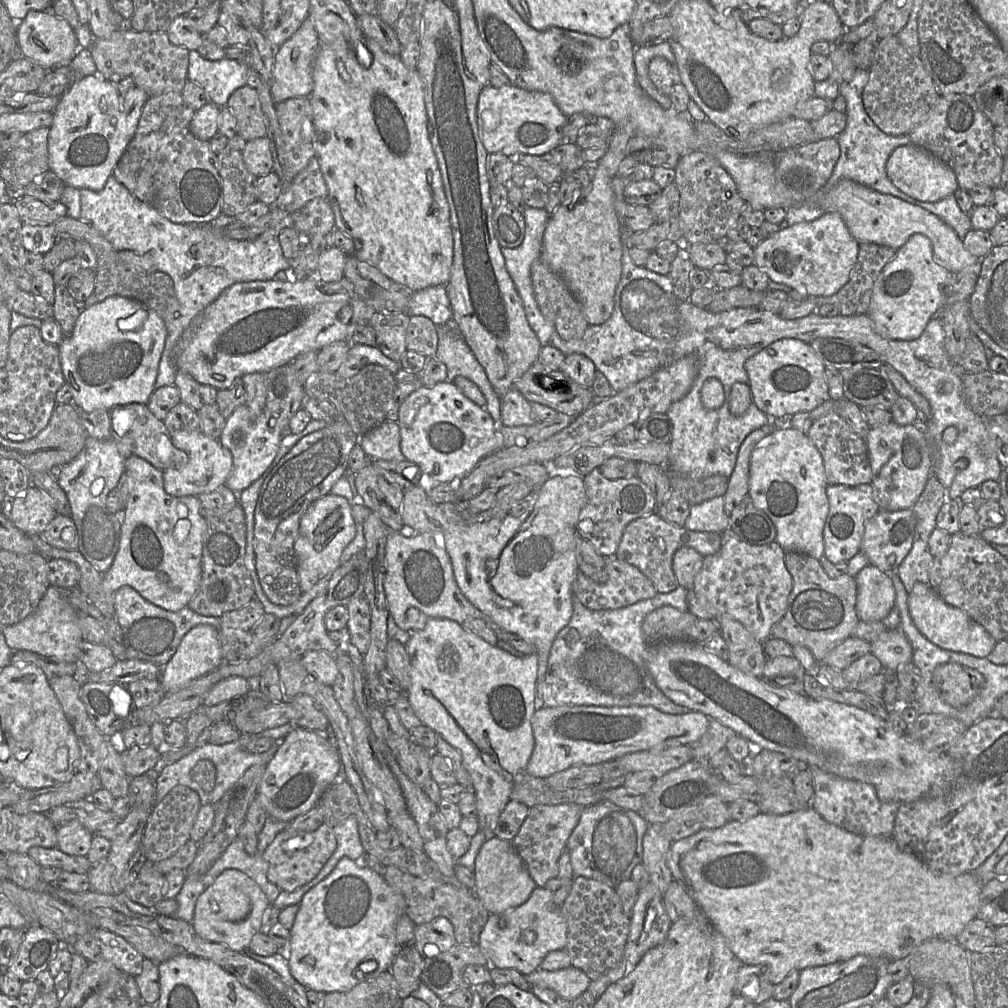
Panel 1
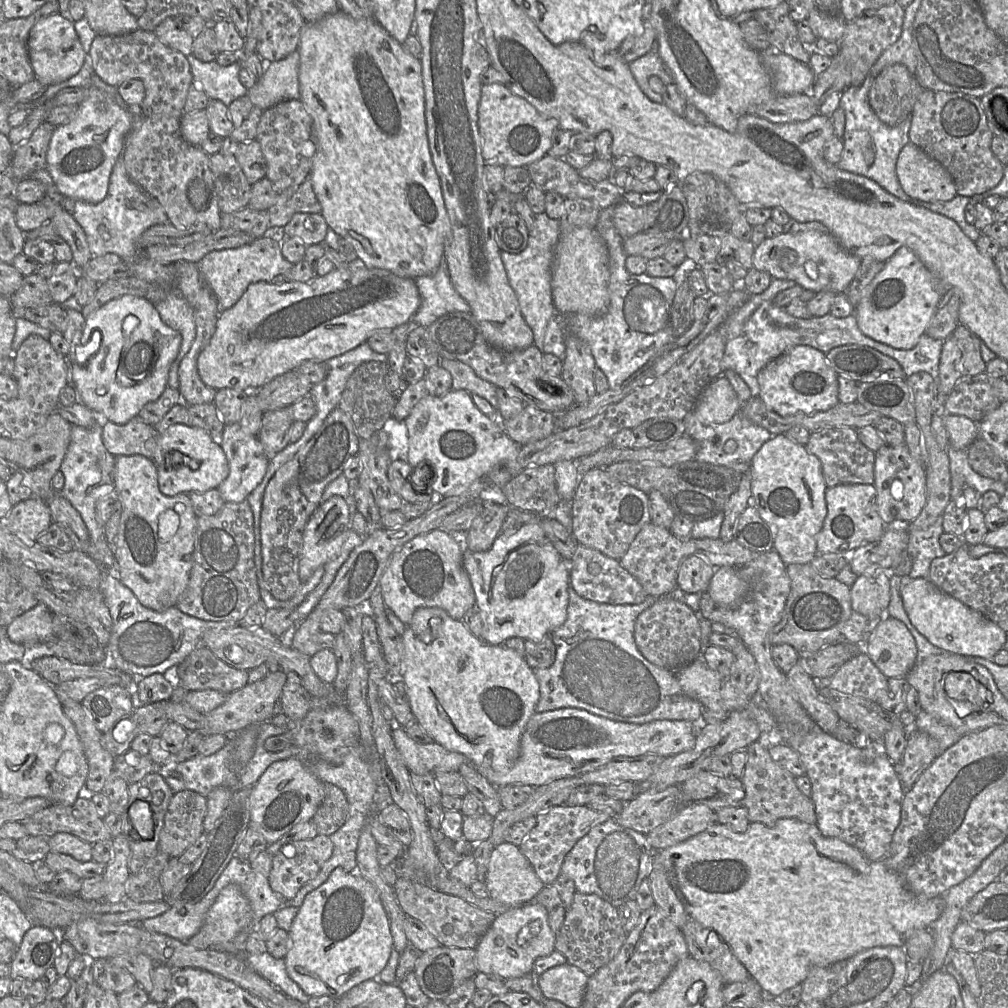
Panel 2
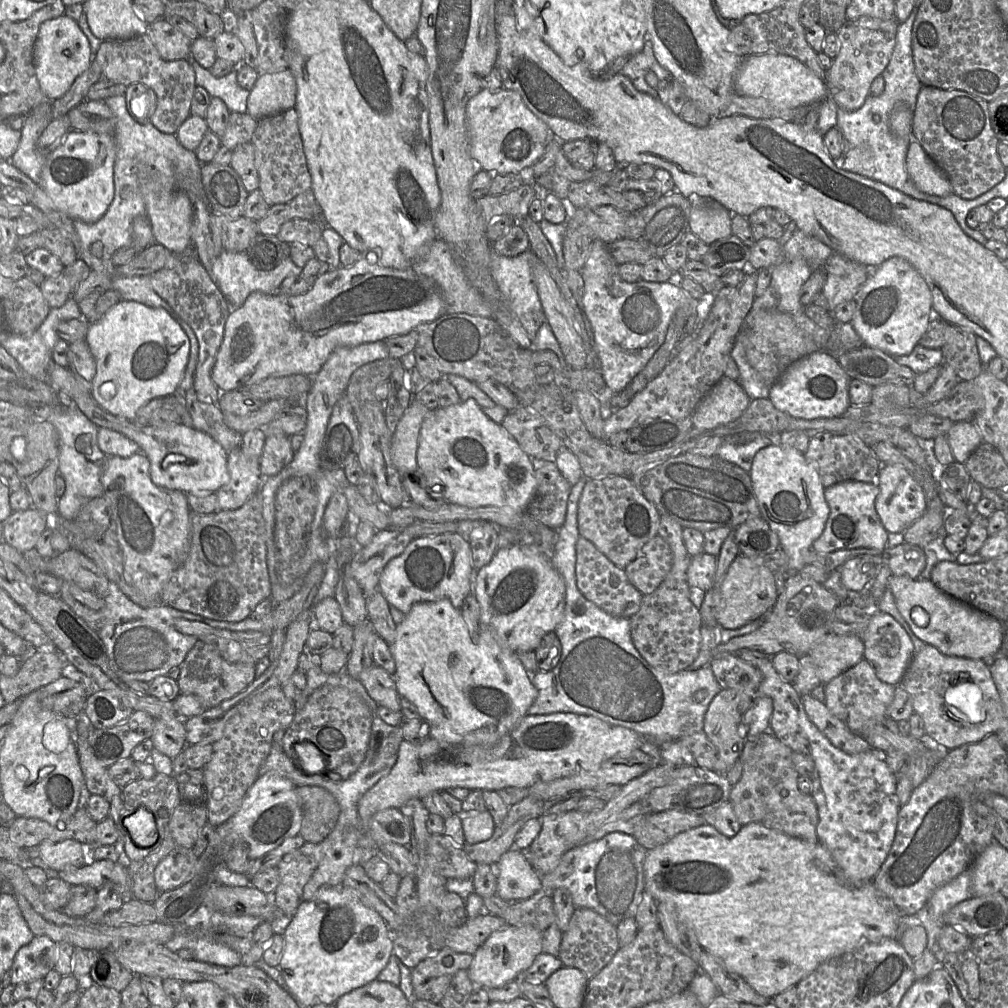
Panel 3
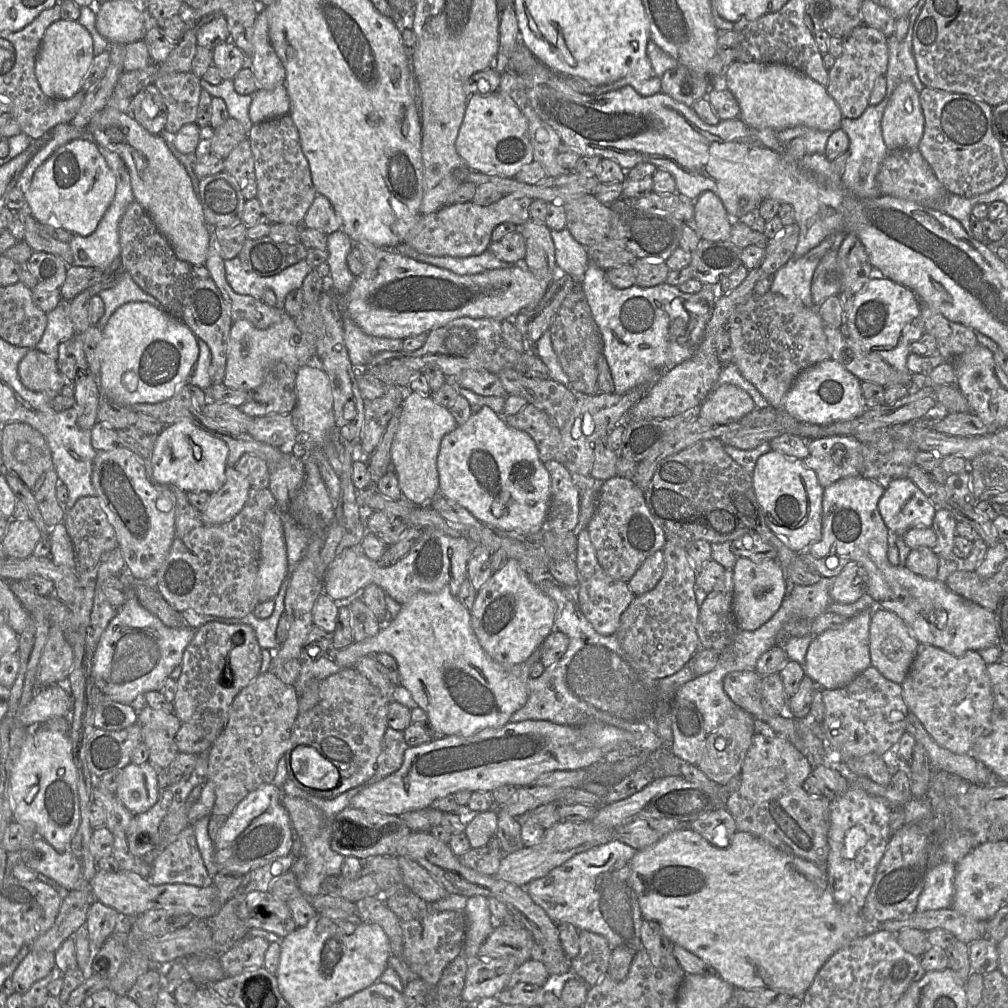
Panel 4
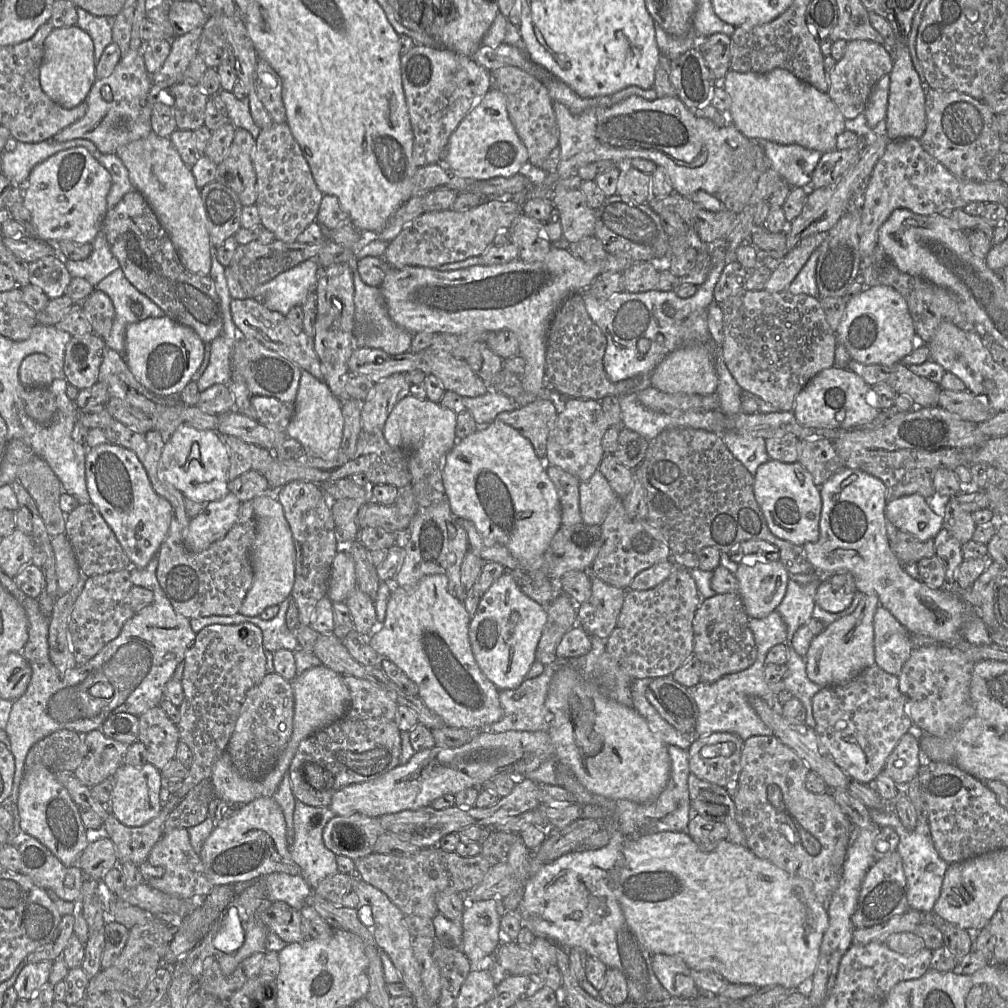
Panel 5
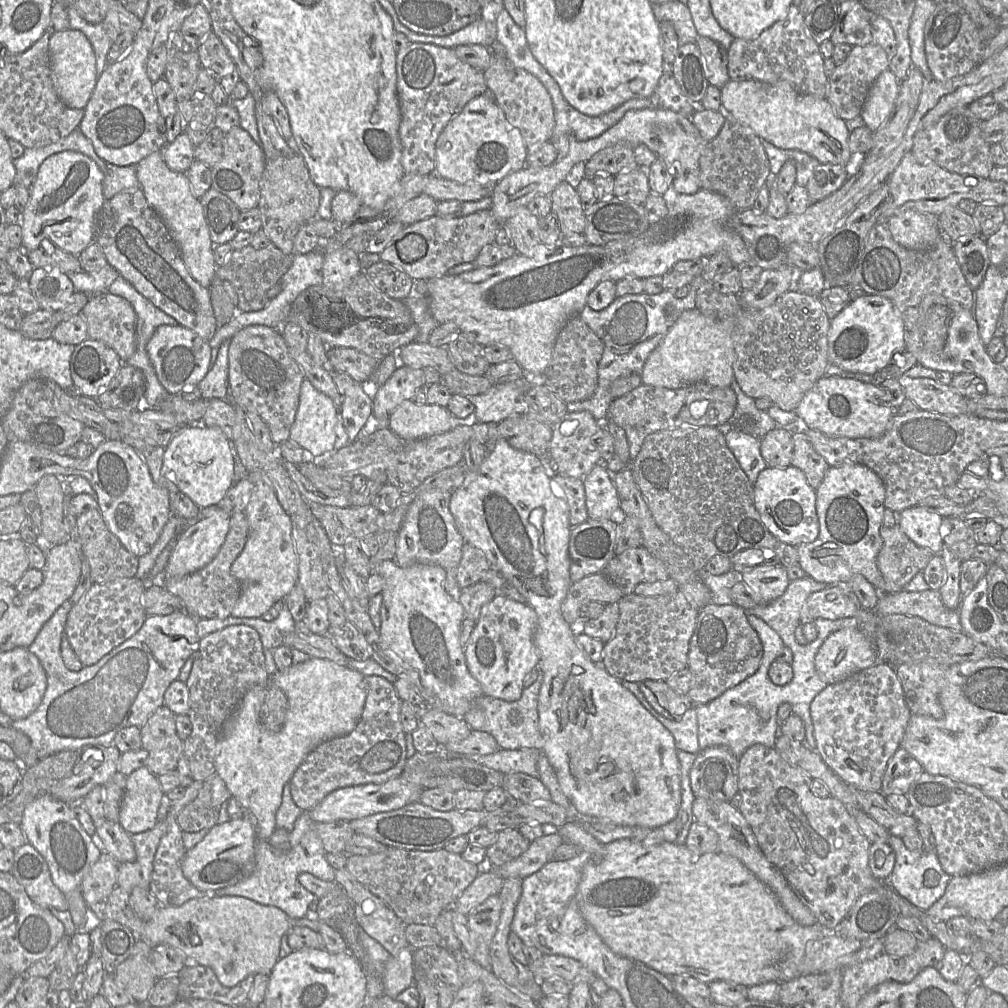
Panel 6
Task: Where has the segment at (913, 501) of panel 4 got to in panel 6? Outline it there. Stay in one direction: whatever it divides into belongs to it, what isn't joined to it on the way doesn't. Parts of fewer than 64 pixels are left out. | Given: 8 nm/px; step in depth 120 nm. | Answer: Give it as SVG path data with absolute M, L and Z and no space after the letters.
M916 505L898 514L898 525L918 546L939 555L944 546L944 520L941 515Z

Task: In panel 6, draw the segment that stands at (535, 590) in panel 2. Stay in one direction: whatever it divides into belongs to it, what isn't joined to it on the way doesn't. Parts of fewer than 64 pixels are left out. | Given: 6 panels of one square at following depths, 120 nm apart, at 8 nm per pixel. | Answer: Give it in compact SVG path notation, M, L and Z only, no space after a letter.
M497 594L481 609L480 617L464 648L470 674L480 683L483 694L507 702L521 698L524 679L540 664L534 644L537 614L527 603Z

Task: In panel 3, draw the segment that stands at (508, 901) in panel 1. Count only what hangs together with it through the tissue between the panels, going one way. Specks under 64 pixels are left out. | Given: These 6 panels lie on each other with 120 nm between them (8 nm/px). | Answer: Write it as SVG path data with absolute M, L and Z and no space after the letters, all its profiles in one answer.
M512 848L494 865L497 876L496 895L516 902L541 892L540 876L527 860L524 851Z

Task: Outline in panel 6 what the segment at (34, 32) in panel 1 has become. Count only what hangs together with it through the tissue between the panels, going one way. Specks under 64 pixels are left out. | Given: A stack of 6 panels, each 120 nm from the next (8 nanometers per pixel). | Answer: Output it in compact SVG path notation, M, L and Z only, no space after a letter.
M62 30L50 36L51 80L60 100L69 108L84 109L96 86L96 57L87 37L79 30Z

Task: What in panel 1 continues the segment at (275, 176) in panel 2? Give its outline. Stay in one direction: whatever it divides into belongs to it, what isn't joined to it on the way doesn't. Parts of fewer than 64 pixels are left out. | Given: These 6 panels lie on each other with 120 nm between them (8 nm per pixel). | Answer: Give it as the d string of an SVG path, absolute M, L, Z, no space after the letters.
M295 97L275 104L276 116L281 128L281 141L278 147L278 161L282 168L283 176L287 181L292 181L302 171L309 160L316 156L313 143L305 141L301 135L302 123L305 119L313 122L313 111L309 97Z

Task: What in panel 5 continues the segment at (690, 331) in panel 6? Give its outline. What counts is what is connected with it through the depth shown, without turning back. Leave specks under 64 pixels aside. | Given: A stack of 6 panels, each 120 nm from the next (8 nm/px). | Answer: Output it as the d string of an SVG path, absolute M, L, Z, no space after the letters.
M690 343L670 352L654 368L650 382L651 387L668 394L709 395L716 392L718 377L713 348L702 343Z

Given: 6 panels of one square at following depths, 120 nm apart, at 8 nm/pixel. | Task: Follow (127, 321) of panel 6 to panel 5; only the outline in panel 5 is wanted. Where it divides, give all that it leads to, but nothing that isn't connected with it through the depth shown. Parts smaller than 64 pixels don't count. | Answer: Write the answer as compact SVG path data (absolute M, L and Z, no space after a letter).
M94 290L81 304L92 324L93 334L107 338L111 332L115 310L112 300L101 291Z

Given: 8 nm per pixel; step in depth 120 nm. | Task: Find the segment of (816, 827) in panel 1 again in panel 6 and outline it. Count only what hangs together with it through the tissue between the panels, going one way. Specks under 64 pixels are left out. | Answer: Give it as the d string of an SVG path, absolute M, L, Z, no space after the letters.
M621 839L603 847L603 852L590 860L583 868L577 888L577 903L585 921L591 925L604 943L617 955L640 961L650 968L670 977L673 975L689 975L703 983L724 980L751 987L767 982L775 982L782 977L784 963L798 965L805 954L809 941L822 938L826 930L818 922L812 926L798 924L783 908L773 892L762 883L739 859L721 852L698 854L690 850L686 844L678 845L663 842L657 845L644 845L631 839Z

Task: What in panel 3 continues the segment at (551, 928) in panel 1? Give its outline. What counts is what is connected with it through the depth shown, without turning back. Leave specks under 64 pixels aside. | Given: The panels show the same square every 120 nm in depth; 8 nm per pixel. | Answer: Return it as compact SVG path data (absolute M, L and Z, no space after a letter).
M507 925L493 932L473 955L472 963L467 970L474 990L497 988L515 980L520 972L530 967L540 953L542 953L542 937L532 926Z

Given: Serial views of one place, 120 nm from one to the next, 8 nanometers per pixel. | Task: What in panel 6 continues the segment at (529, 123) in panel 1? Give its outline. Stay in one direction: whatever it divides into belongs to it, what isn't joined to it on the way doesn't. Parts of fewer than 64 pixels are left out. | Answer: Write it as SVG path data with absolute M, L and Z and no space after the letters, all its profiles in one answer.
M489 93L470 100L442 130L436 142L435 173L460 184L493 186L527 164L527 148L517 128L506 119Z

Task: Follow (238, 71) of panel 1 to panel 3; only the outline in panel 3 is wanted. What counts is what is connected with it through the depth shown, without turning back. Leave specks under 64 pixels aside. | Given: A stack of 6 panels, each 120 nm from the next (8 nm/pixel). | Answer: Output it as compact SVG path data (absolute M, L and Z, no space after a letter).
M191 55L187 60L194 70L196 86L203 87L210 97L220 98L230 112L247 113L249 91L238 85L237 68L226 76L217 78L208 69L200 66Z

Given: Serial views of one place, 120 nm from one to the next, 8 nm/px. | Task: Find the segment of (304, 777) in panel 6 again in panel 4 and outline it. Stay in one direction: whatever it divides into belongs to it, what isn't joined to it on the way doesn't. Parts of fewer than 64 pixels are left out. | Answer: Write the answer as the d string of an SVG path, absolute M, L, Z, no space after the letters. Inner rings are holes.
M355 668L342 670L320 682L319 702L305 713L299 713L285 753L288 778L305 792L326 799L364 785L374 775L382 740L388 728L388 701L368 679ZM300 745L315 748L339 771L340 779L331 790L313 790L297 781L291 768L291 753Z

